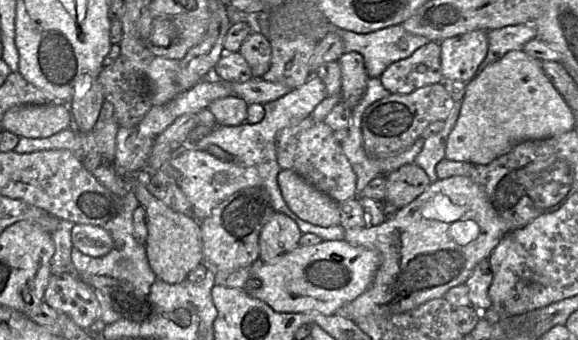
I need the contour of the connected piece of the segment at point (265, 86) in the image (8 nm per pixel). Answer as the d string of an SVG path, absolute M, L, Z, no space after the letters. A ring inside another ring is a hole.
M254 77L245 82L226 83L228 83L233 95L242 98L248 105L275 101L293 90L284 84L273 83Z

